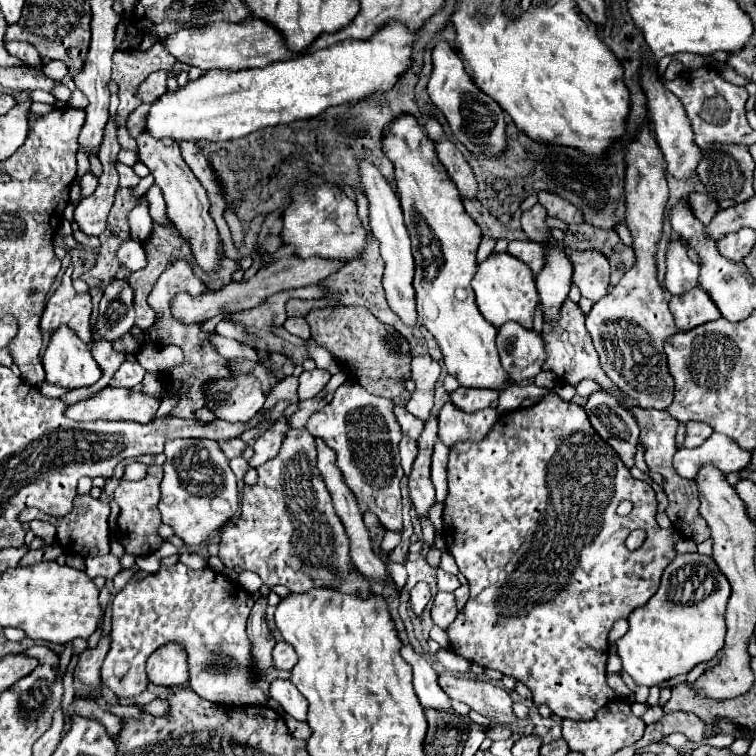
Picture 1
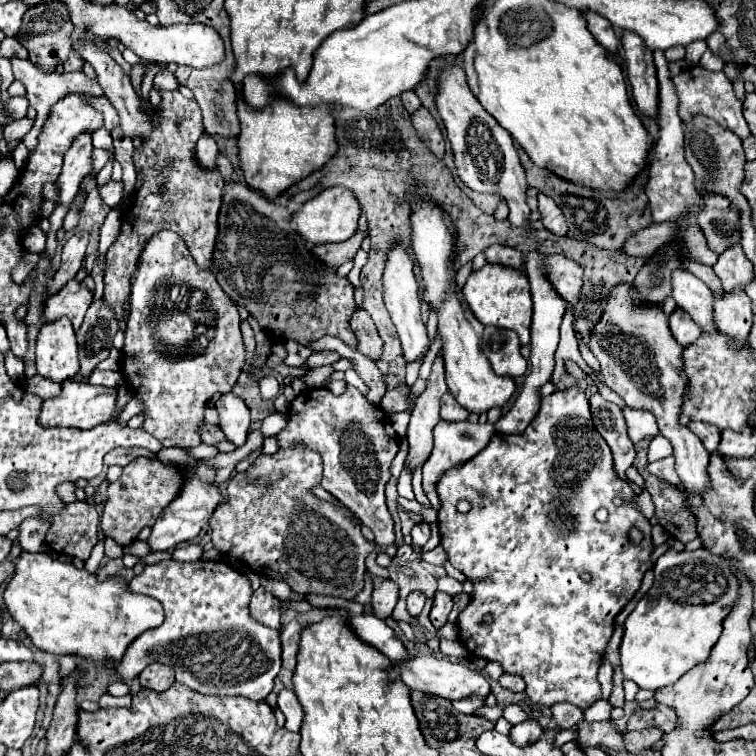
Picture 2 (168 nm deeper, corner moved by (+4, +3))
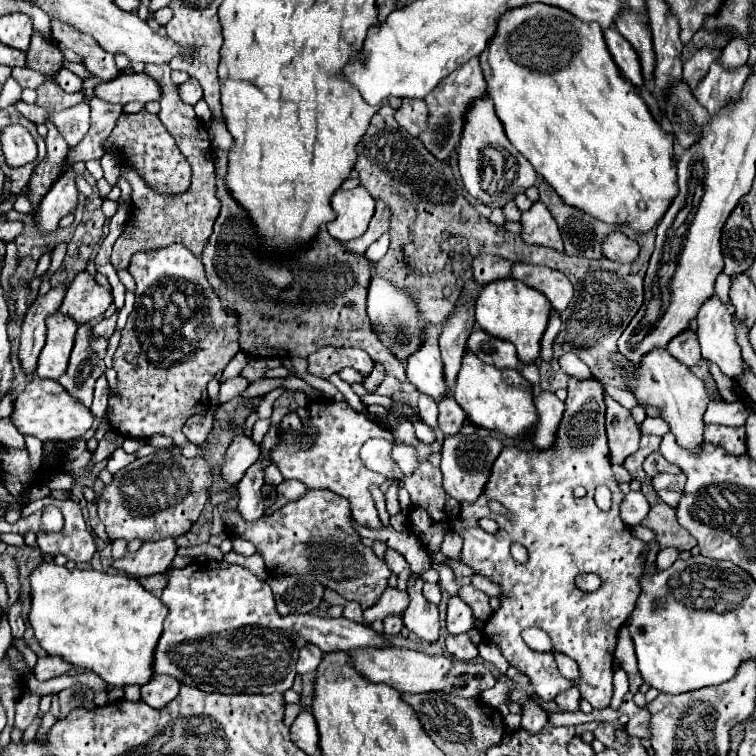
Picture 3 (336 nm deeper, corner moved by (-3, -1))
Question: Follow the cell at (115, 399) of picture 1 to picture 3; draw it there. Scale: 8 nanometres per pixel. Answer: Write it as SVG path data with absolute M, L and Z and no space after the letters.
M33 376L25 390L13 402L11 422L19 430L19 434L35 436L41 442L73 440L83 436L91 428L93 414L81 402L73 400L73 396L69 396L69 392L65 392L65 388L61 388L61 384L57 384L55 380L43 380L39 376Z

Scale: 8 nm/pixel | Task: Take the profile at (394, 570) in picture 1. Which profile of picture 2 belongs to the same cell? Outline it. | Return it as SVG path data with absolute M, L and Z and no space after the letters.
M350 386L342 396L334 396L328 388L312 388L298 394L290 404L286 428L278 432L278 442L280 448L304 444L318 450L324 460L322 488L374 532L380 548L394 544L394 520L386 506L384 488L392 478L390 464L398 452L398 436L390 418L370 404L358 388Z

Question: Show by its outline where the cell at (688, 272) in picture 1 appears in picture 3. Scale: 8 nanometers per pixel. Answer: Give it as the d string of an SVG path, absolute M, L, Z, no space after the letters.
M717 296L709 298L697 314L697 324L703 358L715 362L731 380L739 380L741 372L745 372L745 362L727 306L723 306Z

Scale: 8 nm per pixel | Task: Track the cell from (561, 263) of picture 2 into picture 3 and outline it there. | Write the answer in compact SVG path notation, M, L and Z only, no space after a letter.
M515 264L511 268L511 276L545 294L557 312L563 312L573 298L571 282L557 270L533 264Z

